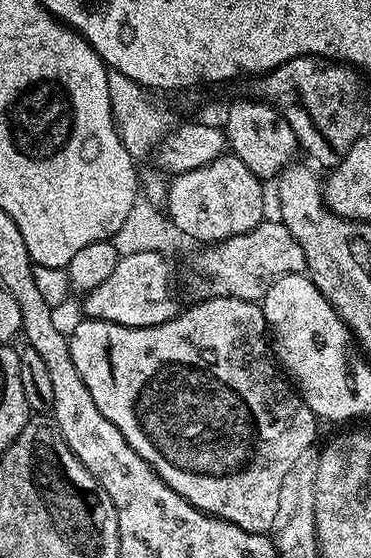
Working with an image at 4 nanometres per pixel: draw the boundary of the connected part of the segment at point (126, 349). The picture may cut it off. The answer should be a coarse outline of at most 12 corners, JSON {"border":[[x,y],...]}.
{"border":[[257,302],[85,318],[75,372],[195,508],[278,525],[319,419]]}

